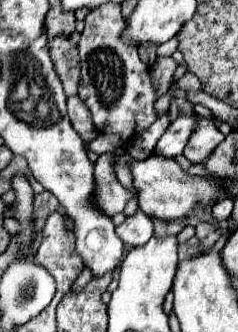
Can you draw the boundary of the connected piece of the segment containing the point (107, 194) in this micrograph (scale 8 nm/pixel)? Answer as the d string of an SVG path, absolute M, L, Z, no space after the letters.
M114 155L100 157L96 161L96 173L94 173L96 185L94 185L94 205L104 213L104 215L116 215L122 213L126 207L126 201L134 197L134 191L124 189L116 175L114 175Z

